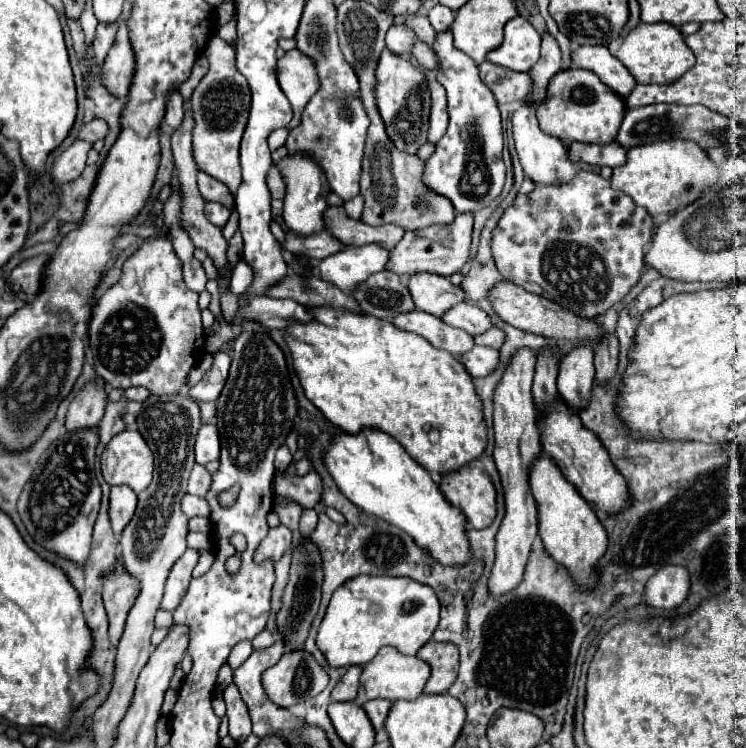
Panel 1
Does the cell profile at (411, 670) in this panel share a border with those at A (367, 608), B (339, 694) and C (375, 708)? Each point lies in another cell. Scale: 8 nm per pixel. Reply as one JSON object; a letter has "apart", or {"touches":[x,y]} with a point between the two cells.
{"A":{"touches":[392,647]},"B":{"touches":[359,683]},"C":{"touches":[378,697]}}

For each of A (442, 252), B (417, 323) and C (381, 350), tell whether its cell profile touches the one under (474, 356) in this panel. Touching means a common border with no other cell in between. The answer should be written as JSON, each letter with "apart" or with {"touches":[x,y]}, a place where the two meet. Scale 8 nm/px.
{"A":"apart","B":{"touches":[467,351]},"C":{"touches":[465,368]}}

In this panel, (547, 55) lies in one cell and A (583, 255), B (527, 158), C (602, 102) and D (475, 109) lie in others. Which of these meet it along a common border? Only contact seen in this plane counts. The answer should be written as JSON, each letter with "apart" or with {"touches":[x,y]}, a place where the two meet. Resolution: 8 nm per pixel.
{"A":"apart","B":{"touches":[529,104]},"C":{"touches":[547,87]},"D":"apart"}

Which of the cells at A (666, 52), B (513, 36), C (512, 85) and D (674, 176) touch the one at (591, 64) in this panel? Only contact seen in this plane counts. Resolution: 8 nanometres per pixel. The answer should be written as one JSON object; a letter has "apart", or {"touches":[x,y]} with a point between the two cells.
{"A":{"touches":[625,67]},"B":"apart","C":"apart","D":"apart"}

